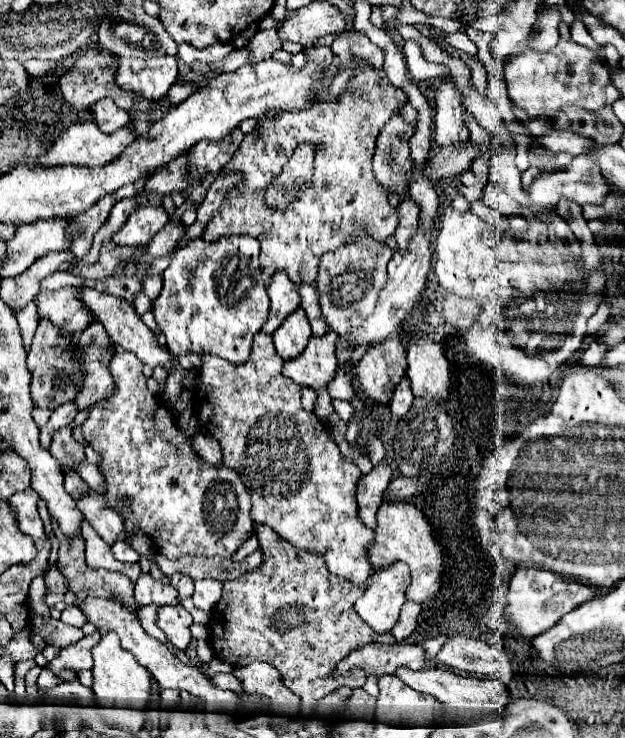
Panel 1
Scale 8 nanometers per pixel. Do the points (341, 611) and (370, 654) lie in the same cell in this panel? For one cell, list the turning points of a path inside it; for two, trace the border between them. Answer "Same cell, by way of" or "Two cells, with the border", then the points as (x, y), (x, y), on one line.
Two cells, with the border (333, 670), (335, 670), (337, 663), (345, 659), (349, 653), (362, 649), (365, 645), (374, 642), (384, 644), (393, 644), (395, 642)

